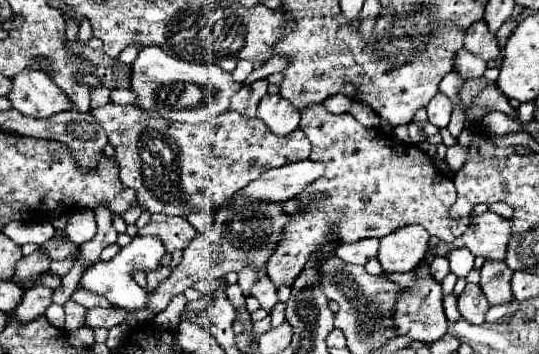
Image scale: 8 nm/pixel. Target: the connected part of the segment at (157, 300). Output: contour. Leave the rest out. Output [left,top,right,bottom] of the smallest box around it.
[86,202,290,328]

